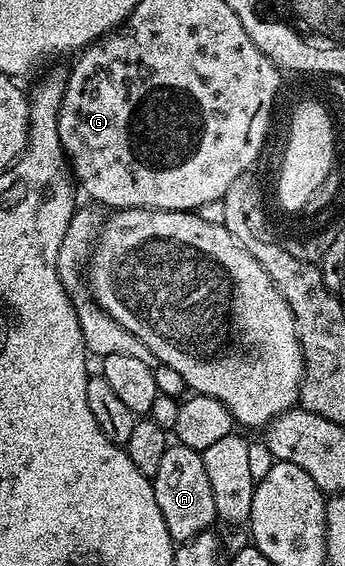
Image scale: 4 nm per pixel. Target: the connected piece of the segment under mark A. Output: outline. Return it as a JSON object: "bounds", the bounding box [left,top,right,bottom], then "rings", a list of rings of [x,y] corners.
{"bounds":[150,442,217,541],"rings":[[[179,442],[169,443],[166,454],[162,454],[162,463],[150,479],[154,502],[158,502],[162,518],[166,518],[166,528],[170,530],[173,541],[192,540],[198,534],[209,531],[212,523],[217,523],[214,490],[210,490],[210,478],[206,474],[206,462],[201,453]]]}

